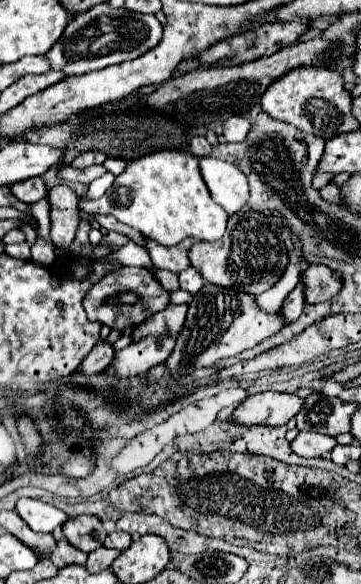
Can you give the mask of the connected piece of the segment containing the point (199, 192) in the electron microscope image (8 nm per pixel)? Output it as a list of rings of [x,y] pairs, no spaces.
[[[156,151],[130,161],[100,199],[80,197],[78,207],[90,217],[112,215],[160,245],[178,245],[186,237],[216,241],[224,235],[228,221],[226,211],[214,203],[206,189],[198,169],[198,159],[182,151]]]

